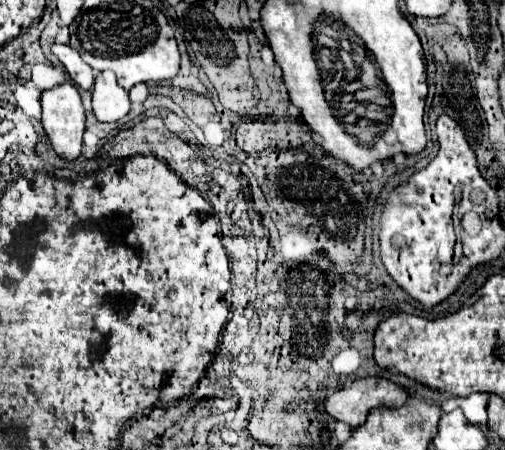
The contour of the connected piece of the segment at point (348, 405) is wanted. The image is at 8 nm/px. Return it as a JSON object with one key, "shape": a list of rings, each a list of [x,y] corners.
{"shape":[[[360,378],[354,380],[352,386],[330,394],[324,402],[324,408],[336,420],[348,422],[356,428],[366,422],[366,416],[372,408],[398,408],[408,400],[408,396],[410,394],[404,386],[386,378]]]}

